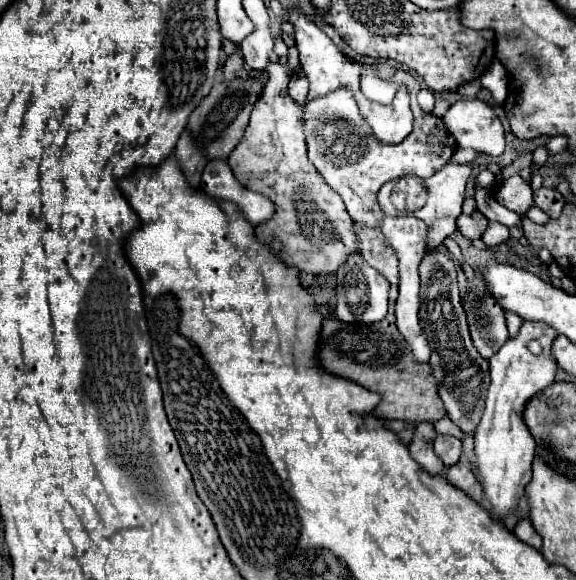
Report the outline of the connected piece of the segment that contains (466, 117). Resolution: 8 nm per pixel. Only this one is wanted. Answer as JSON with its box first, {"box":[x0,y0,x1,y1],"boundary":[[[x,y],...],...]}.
{"box":[444,100,504,156],"boundary":[[[482,100],[456,102],[444,116],[444,124],[460,148],[474,148],[488,156],[504,152],[504,130],[494,108]]]}

